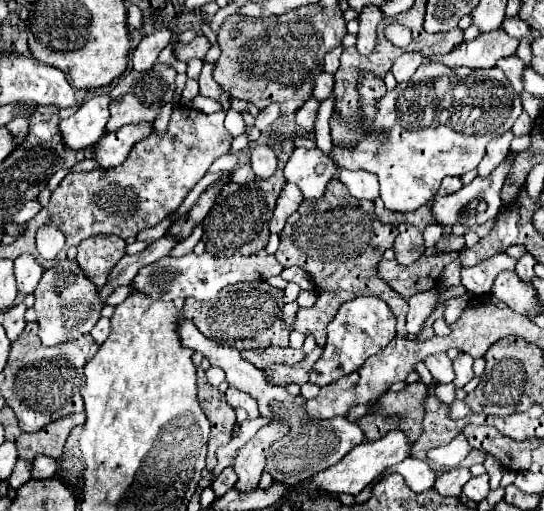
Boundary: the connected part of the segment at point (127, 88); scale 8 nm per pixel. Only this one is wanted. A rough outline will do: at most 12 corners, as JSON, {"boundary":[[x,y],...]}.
{"boundary":[[157,60],[111,90],[109,132],[153,122],[173,100],[175,68]]}

